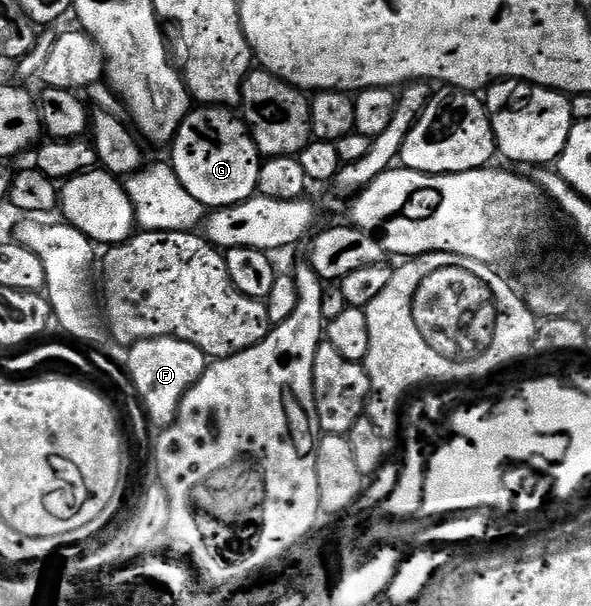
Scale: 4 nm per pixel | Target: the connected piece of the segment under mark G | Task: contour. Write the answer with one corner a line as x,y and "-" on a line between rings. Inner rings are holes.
195,106
184,117
180,129
173,137
170,149
168,159
180,185
184,185
184,189
188,189
188,193
192,193
192,197
196,197
196,201
200,201
208,209
231,207
243,203
245,199
255,198
264,159
258,153
258,146
254,144
250,128
231,108

